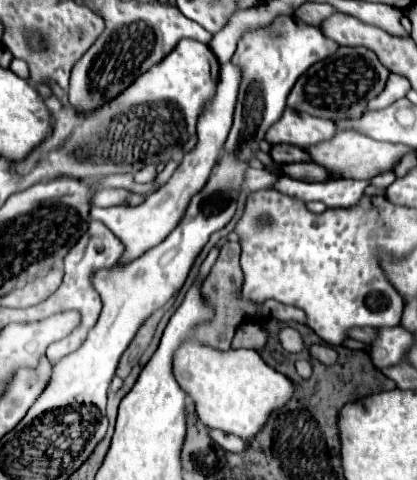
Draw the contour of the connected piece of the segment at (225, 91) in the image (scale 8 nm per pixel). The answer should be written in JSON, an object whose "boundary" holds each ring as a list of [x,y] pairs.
{"boundary":[[[232,61],[220,65],[220,77],[216,85],[214,97],[206,103],[202,115],[198,117],[198,143],[196,147],[184,155],[180,167],[176,173],[168,179],[166,185],[162,185],[154,195],[150,195],[142,205],[138,207],[128,207],[128,205],[118,205],[118,207],[92,207],[92,219],[102,221],[126,247],[126,255],[120,259],[120,263],[126,263],[130,259],[136,259],[138,255],[146,253],[150,247],[156,247],[166,239],[166,235],[176,227],[178,219],[182,217],[182,211],[188,207],[188,199],[192,199],[206,183],[210,177],[210,171],[218,159],[218,153],[222,149],[222,143],[226,141],[226,135],[232,127],[232,115],[234,107],[238,101],[238,91],[242,83],[242,69],[234,65]]]}

